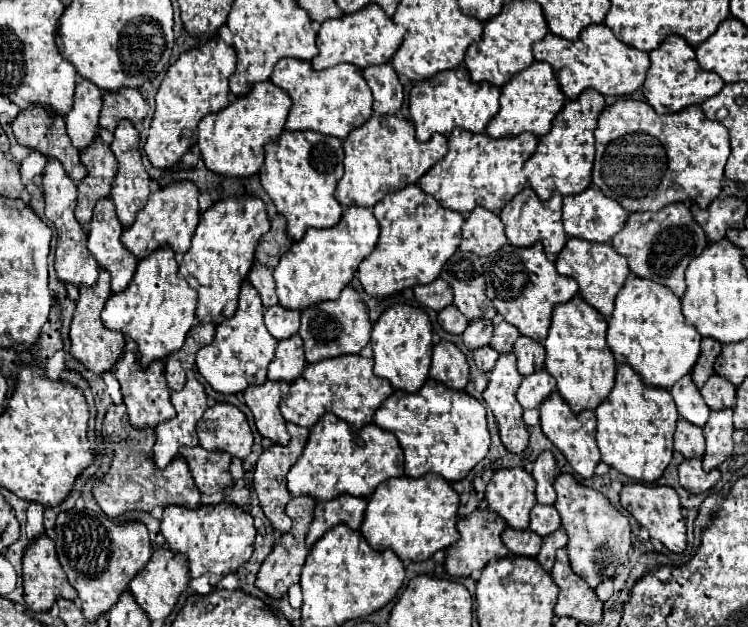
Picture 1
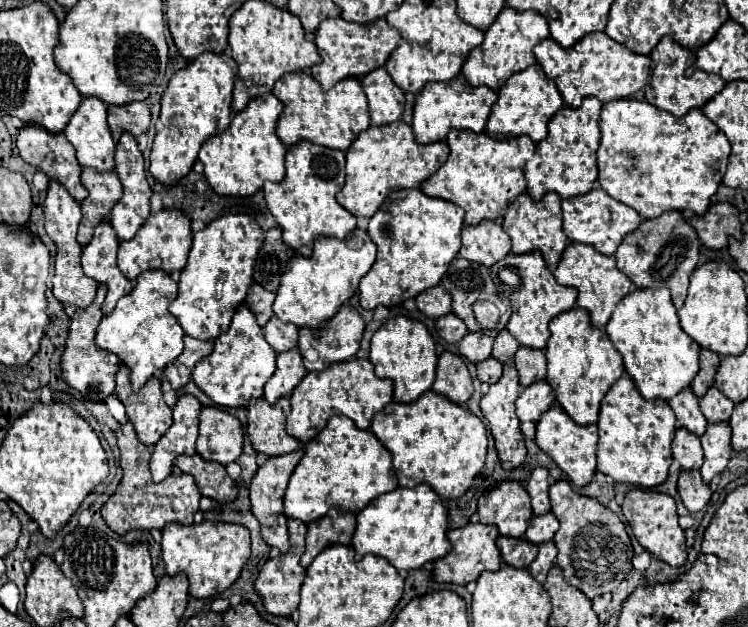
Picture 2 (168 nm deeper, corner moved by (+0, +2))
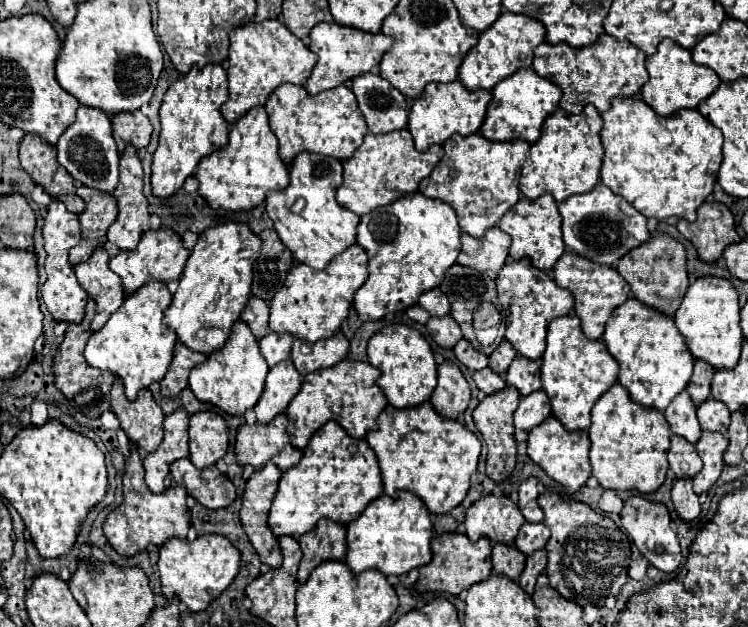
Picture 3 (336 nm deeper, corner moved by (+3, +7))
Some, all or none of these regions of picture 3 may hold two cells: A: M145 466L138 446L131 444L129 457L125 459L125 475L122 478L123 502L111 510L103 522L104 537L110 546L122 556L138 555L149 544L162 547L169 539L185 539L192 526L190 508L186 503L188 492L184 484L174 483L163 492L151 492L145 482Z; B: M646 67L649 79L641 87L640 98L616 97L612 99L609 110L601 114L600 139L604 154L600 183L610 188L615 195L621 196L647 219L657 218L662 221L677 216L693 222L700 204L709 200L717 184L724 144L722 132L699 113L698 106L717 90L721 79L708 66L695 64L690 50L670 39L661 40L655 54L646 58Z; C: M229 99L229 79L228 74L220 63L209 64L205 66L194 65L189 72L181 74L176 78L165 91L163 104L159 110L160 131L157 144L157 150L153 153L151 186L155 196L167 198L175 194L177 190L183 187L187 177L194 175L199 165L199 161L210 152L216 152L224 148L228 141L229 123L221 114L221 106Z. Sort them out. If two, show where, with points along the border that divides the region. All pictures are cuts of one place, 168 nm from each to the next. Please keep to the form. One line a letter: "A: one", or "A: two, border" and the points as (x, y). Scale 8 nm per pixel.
A: one
B: two, border (639, 98), (643, 99), (661, 115), (670, 115), (683, 108), (697, 109)
C: one

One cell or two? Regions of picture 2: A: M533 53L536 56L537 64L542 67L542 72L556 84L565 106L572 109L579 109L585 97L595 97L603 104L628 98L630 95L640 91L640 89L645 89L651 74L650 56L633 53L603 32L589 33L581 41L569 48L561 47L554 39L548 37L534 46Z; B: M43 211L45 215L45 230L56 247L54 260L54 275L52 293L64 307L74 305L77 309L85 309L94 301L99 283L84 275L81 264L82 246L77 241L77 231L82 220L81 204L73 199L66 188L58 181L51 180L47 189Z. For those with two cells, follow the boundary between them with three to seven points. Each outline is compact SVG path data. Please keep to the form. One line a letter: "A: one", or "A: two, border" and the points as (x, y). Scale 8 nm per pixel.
A: one
B: one

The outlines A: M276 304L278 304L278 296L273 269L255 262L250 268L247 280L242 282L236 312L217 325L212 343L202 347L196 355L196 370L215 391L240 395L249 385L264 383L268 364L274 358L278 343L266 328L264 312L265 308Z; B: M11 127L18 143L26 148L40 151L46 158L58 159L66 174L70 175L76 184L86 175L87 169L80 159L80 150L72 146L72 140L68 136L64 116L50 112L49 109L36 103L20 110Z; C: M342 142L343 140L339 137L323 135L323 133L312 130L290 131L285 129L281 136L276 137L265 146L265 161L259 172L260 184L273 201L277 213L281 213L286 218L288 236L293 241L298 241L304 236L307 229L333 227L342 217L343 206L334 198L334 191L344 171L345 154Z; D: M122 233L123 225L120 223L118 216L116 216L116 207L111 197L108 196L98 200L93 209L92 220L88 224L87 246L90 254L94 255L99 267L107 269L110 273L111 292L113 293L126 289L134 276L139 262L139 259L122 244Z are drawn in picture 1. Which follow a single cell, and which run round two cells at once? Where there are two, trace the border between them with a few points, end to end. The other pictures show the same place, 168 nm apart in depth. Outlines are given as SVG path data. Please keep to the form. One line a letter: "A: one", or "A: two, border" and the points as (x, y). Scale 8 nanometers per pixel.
A: two, border (247, 280), (257, 291), (265, 307)
B: one
C: one
D: one

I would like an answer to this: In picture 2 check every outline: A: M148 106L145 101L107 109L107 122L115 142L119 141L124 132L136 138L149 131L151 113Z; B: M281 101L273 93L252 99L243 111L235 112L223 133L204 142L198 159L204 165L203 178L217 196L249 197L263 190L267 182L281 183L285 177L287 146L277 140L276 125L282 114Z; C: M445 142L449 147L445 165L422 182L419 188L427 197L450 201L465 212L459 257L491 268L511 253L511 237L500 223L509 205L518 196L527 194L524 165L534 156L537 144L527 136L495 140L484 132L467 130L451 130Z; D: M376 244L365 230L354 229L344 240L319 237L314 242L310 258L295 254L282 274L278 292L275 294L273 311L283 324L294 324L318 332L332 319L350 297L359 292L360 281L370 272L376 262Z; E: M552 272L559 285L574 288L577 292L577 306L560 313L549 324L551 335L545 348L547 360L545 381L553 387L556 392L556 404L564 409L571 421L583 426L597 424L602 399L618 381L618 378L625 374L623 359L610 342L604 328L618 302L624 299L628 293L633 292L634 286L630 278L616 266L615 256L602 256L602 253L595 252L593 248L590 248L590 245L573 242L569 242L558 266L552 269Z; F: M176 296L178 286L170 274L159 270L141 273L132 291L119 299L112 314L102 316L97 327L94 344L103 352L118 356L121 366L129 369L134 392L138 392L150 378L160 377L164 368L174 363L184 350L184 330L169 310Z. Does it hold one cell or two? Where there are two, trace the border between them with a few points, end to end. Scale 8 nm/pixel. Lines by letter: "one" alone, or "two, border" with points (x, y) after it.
A: one
B: one
C: two, border (499, 223), (491, 219), (483, 219), (478, 224), (465, 225)
D: one
E: two, border (577, 306), (586, 311), (589, 321), (593, 326), (603, 329)
F: one

